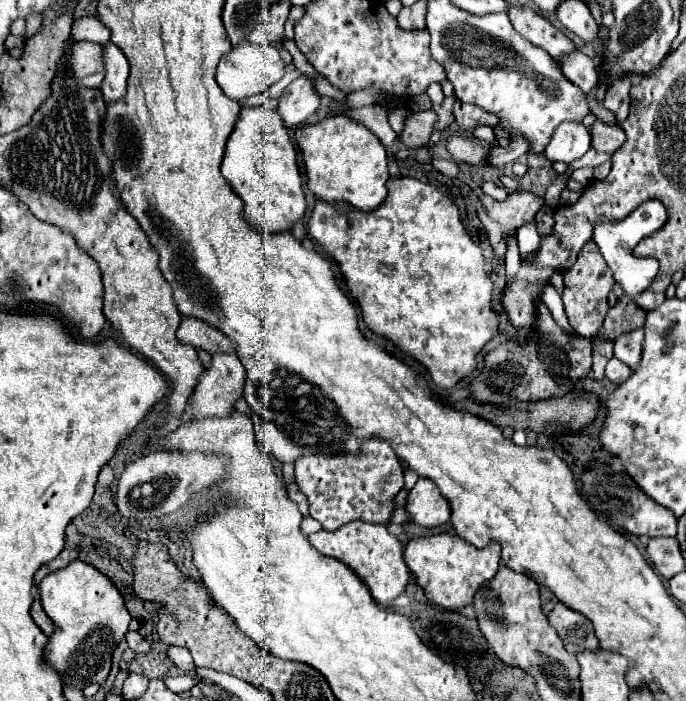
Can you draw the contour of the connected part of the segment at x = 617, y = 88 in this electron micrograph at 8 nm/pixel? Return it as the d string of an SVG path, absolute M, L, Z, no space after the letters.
M618 80L616 84L612 84L612 88L606 90L604 108L614 112L616 124L622 124L626 120L626 116L628 116L628 110L630 110L630 96L628 96L630 86L632 86L632 80Z

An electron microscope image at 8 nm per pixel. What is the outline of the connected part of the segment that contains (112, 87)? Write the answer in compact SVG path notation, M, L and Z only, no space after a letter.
M104 42L104 68L106 68L106 76L104 82L100 86L104 100L118 100L118 96L124 96L124 88L126 88L126 80L128 80L128 60L122 54L122 50L112 44L112 42Z

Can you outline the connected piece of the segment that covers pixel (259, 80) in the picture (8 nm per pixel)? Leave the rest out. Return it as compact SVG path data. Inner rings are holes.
M244 40L240 42L236 48L232 48L228 52L228 56L224 56L224 60L220 60L218 70L216 70L216 82L218 86L224 90L224 94L232 100L244 100L248 96L266 92L274 82L278 82L284 76L284 62L278 54L276 46L254 46L252 42Z

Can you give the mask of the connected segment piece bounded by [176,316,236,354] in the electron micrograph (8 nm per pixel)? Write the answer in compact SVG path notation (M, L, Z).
M182 316L182 324L176 336L182 344L202 348L210 354L222 354L222 352L236 354L236 348L228 340L228 336L224 336L222 332L216 332L216 328L212 328L210 324L204 324L202 320L196 320L190 316Z

